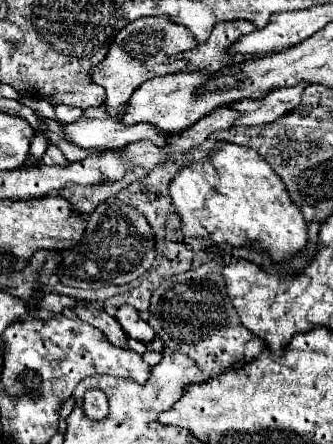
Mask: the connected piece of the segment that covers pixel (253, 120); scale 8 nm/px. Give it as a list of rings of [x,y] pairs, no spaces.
[[[299,83],[297,87],[283,87],[283,89],[269,91],[265,97],[255,99],[255,101],[245,99],[245,101],[233,103],[231,109],[241,113],[241,117],[235,119],[233,125],[245,125],[245,127],[265,125],[287,115],[299,105],[303,89],[305,89],[305,83]]]

